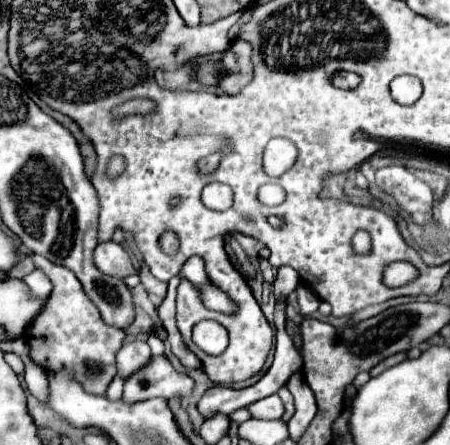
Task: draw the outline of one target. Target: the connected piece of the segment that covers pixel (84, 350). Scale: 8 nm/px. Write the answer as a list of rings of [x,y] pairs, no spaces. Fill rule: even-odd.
[[[32,255],[32,259],[34,259],[34,265],[38,269],[46,271],[50,281],[54,283],[52,295],[50,295],[42,315],[38,315],[38,319],[26,331],[28,339],[44,337],[52,345],[30,345],[32,357],[46,371],[58,371],[62,367],[70,367],[74,371],[76,381],[84,387],[84,391],[96,393],[96,395],[104,393],[108,383],[112,381],[112,375],[116,375],[114,357],[116,357],[116,351],[122,347],[124,331],[102,321],[96,305],[86,297],[78,277],[72,275],[70,269],[66,269],[62,265],[54,265],[42,255]]]

